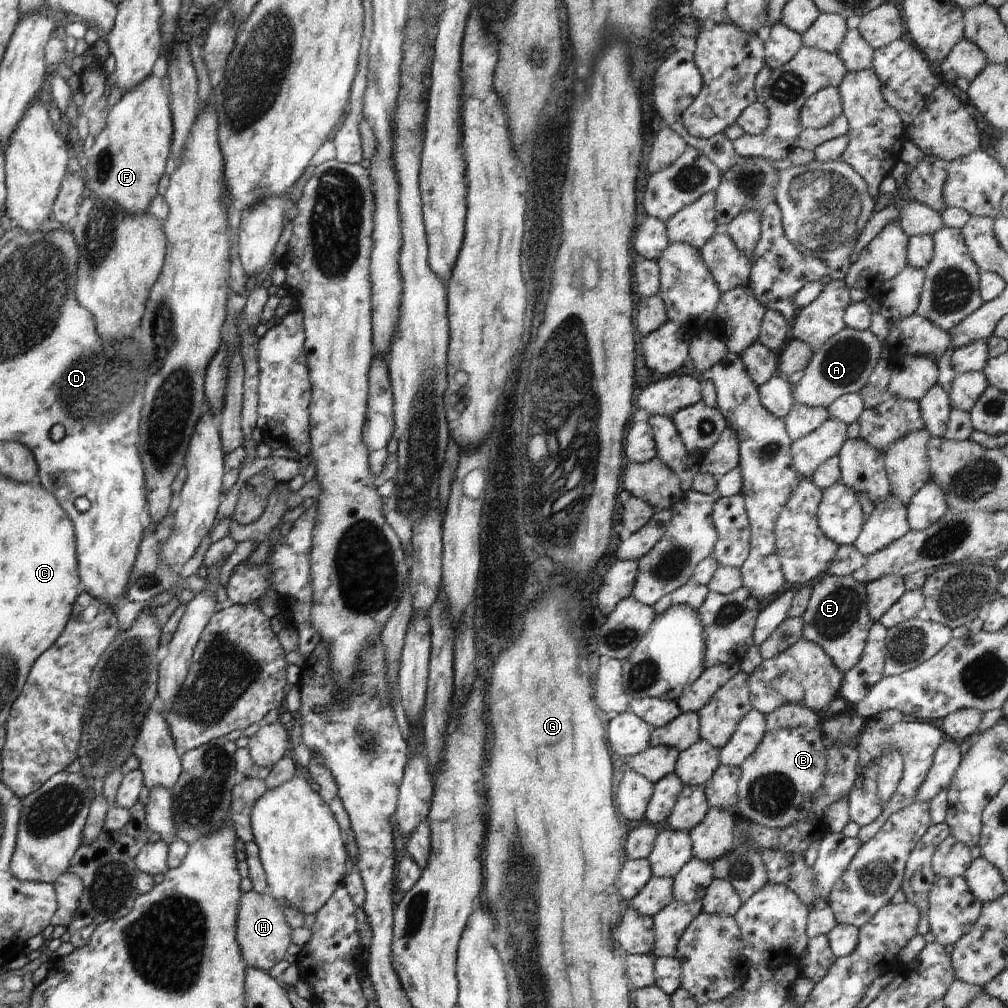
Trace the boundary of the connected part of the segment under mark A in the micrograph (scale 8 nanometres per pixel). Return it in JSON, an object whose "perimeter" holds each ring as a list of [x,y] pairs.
{"perimeter":[[[844,327],[844,330],[820,346],[804,368],[801,380],[792,386],[793,402],[814,408],[828,408],[840,396],[858,393],[866,386],[869,376],[880,362],[881,350],[882,341],[869,330]]]}

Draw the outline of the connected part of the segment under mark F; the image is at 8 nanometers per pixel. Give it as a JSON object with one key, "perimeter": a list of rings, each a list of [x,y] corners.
{"perimeter":[[[150,74],[146,80],[142,80],[134,90],[124,92],[121,99],[109,110],[106,126],[98,133],[95,142],[87,151],[88,164],[84,171],[86,188],[92,192],[94,198],[110,198],[116,204],[120,204],[122,210],[128,214],[146,214],[150,206],[150,200],[156,193],[158,180],[164,174],[166,160],[170,153],[170,142],[174,136],[173,116],[168,98],[165,80],[154,74]]]}

